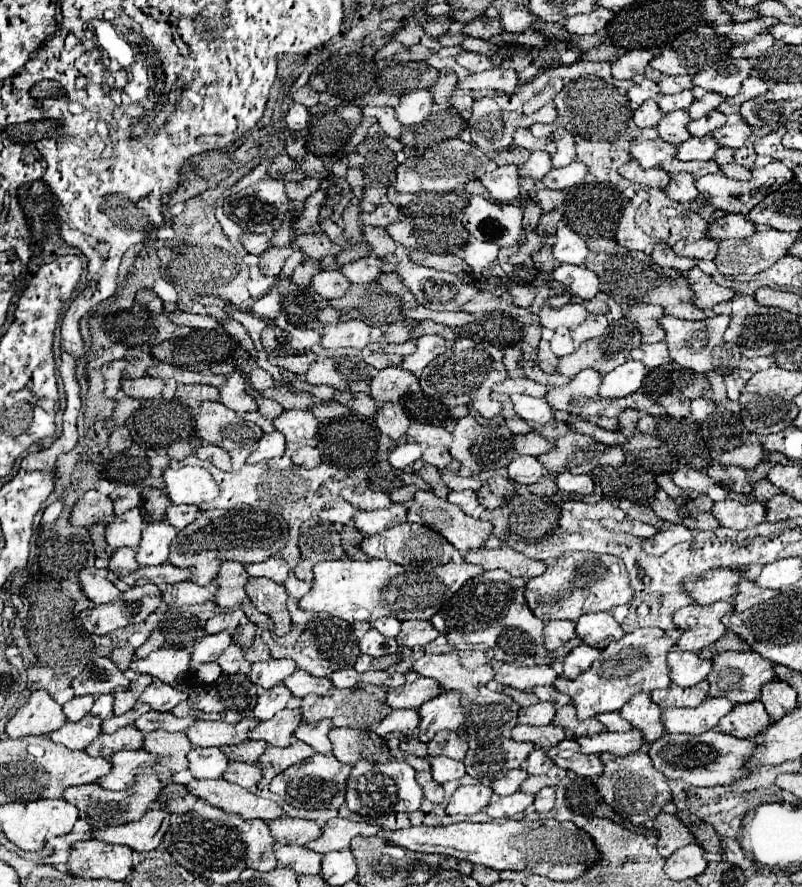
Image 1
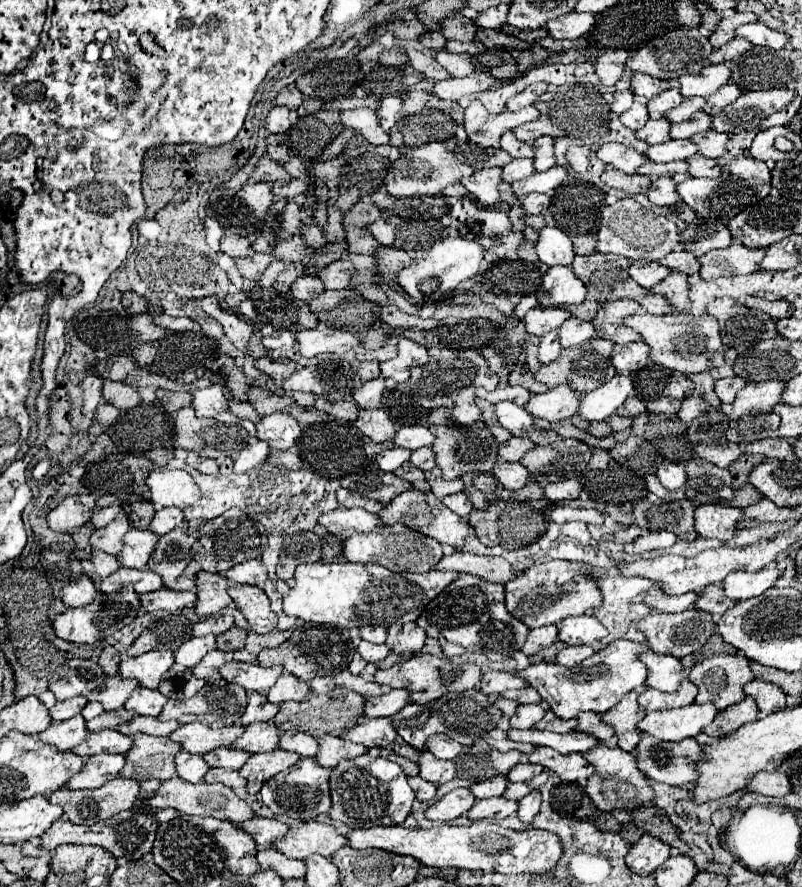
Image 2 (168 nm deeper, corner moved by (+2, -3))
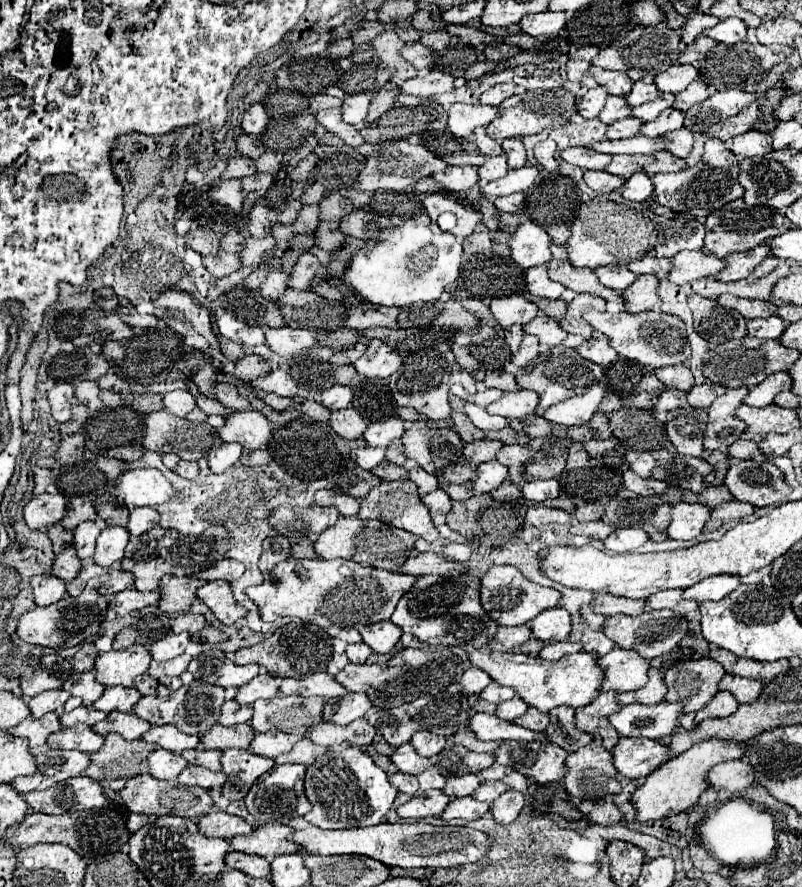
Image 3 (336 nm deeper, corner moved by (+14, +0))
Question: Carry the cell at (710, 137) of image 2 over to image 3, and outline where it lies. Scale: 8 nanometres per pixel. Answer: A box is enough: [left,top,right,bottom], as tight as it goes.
[661,128,693,158]

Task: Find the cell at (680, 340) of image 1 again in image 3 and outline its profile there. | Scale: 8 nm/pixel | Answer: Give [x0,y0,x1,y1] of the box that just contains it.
[583,310,691,368]

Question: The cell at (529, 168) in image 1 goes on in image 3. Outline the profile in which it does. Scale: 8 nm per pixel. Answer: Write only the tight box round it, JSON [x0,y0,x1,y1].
[477,154,509,182]

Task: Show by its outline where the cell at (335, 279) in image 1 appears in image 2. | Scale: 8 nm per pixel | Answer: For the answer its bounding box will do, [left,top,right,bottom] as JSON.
[291,275,325,301]

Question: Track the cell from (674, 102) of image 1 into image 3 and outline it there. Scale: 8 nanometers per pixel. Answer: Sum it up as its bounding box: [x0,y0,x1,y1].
[625,80,659,106]

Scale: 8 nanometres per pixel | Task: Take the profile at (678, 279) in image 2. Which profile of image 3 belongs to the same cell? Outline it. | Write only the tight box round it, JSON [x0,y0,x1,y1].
[621,274,659,314]

